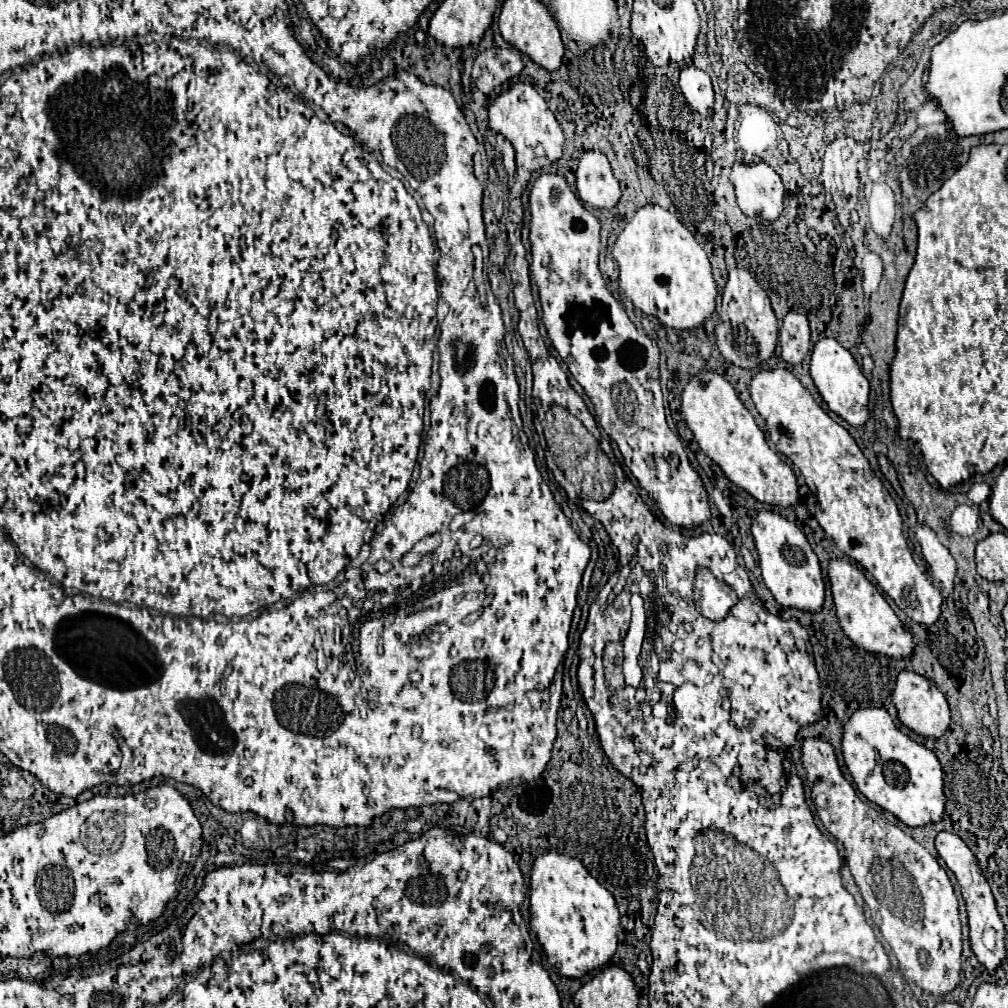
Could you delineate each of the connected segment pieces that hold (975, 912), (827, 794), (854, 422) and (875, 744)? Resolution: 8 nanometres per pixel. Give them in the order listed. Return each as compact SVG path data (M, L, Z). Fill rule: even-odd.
M941 831L935 839L935 847L937 847L937 853L939 857L947 863L947 867L955 873L957 877L957 883L961 887L961 893L963 893L963 899L967 903L967 917L969 917L969 941L971 941L971 949L973 953L977 955L979 963L987 969L987 971L993 971L997 969L1005 957L1007 957L1007 949L1005 949L1005 943L1007 943L1007 931L1005 931L1005 925L997 913L997 905L995 905L995 899L993 899L993 893L991 893L991 887L987 883L987 879L983 877L981 869L977 869L977 857L971 853L971 849L963 843L961 837L957 837L955 833L947 833L947 831Z
M805 739L803 747L803 767L807 771L807 783L811 787L811 799L817 807L817 815L825 829L845 845L847 853L847 865L855 877L855 883L871 911L873 923L879 927L885 941L891 945L897 961L899 971L905 979L913 981L923 991L943 997L951 993L959 985L959 973L961 973L961 951L963 951L963 939L961 939L961 921L959 921L959 903L953 891L953 885L949 881L949 875L945 869L937 863L937 859L921 847L913 837L909 837L905 831L901 831L897 825L889 823L883 813L875 811L871 805L863 803L851 783L843 777L835 751L829 741L821 739Z
M825 337L817 341L813 347L809 371L815 381L815 387L819 389L829 409L837 413L841 419L845 419L851 427L863 427L869 419L869 381L863 375L857 361L853 359L853 355L835 339Z
M859 709L843 733L843 759L857 789L909 827L939 823L945 815L943 769L937 755L901 733L885 709Z

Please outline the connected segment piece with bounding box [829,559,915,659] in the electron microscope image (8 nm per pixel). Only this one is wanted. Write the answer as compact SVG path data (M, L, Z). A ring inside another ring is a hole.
M833 559L829 563L829 579L831 579L831 591L833 601L837 609L837 619L845 635L857 645L867 649L869 653L881 653L893 659L909 659L915 651L913 637L905 629L905 625L899 621L891 605L885 601L885 597L869 583L869 579L853 567L847 561Z

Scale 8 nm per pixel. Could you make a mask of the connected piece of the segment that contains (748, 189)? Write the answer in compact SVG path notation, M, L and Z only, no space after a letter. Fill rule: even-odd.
M735 163L731 169L737 203L747 217L775 221L783 211L785 187L781 177L765 163Z

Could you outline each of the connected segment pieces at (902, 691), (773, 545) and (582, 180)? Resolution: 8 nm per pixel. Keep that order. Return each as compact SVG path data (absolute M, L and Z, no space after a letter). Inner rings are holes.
M901 671L899 677L897 677L897 685L895 685L895 691L891 693L891 699L893 699L893 705L897 707L897 713L899 713L899 721L915 731L917 735L925 737L925 739L939 739L943 737L943 733L947 731L949 727L949 705L947 705L947 699L945 695L935 687L933 681L929 681L927 677L923 675L917 675L913 671Z
M773 511L757 513L751 533L755 537L763 581L767 589L773 593L773 597L777 599L777 603L799 611L819 613L825 603L825 581L823 581L819 559L813 553L805 533L795 523L787 521L785 517Z
M599 151L583 153L575 173L577 197L595 209L611 209L621 199L621 187L611 173L609 161Z

